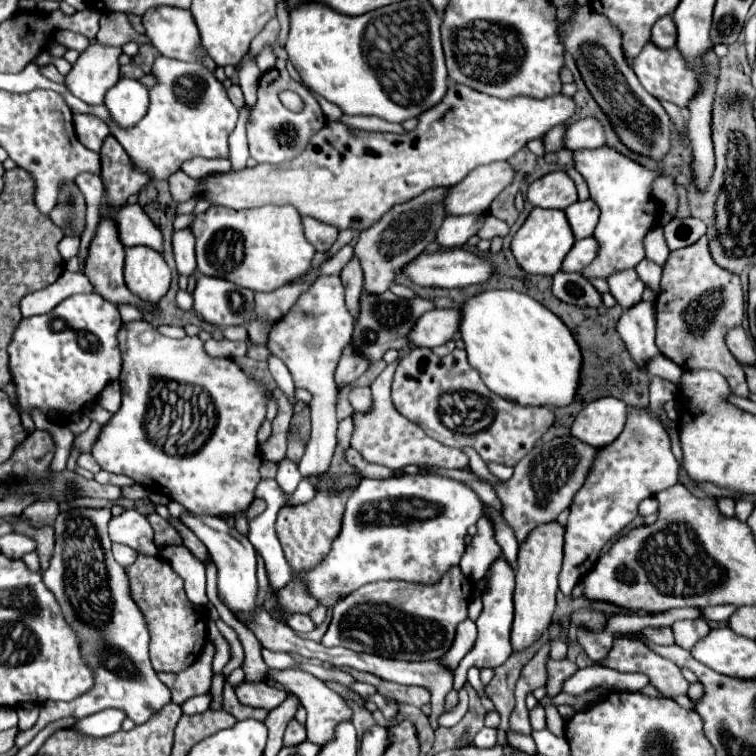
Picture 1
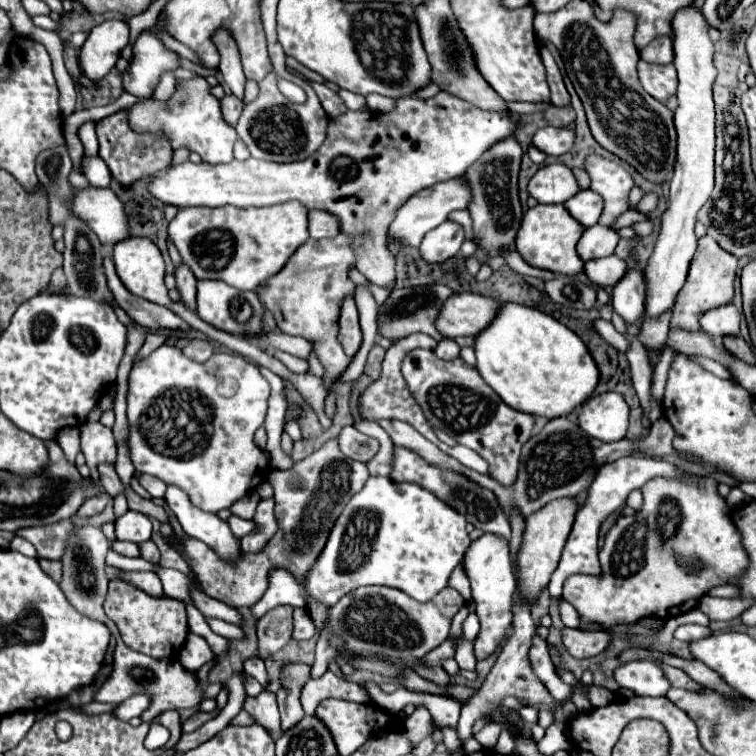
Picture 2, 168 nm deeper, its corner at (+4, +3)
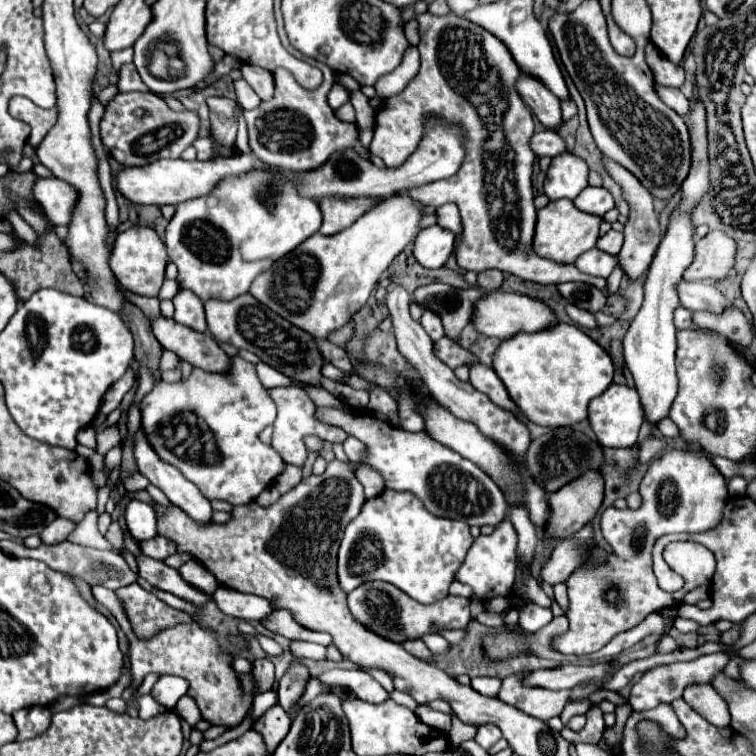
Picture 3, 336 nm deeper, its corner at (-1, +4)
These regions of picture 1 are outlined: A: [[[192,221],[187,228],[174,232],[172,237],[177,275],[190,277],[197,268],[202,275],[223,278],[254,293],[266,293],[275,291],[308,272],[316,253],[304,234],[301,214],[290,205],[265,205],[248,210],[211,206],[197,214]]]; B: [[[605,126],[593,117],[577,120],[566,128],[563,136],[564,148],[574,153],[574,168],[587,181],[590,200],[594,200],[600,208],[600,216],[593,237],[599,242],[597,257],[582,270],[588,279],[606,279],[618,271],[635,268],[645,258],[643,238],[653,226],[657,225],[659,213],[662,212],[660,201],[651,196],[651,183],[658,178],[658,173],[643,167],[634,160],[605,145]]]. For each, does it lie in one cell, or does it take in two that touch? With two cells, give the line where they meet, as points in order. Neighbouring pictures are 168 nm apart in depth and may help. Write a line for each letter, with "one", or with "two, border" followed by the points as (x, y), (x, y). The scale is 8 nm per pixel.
A: two, border (188, 226), (194, 237), (193, 248), (197, 267)
B: two, border (604, 145), (593, 148), (580, 148), (573, 152)

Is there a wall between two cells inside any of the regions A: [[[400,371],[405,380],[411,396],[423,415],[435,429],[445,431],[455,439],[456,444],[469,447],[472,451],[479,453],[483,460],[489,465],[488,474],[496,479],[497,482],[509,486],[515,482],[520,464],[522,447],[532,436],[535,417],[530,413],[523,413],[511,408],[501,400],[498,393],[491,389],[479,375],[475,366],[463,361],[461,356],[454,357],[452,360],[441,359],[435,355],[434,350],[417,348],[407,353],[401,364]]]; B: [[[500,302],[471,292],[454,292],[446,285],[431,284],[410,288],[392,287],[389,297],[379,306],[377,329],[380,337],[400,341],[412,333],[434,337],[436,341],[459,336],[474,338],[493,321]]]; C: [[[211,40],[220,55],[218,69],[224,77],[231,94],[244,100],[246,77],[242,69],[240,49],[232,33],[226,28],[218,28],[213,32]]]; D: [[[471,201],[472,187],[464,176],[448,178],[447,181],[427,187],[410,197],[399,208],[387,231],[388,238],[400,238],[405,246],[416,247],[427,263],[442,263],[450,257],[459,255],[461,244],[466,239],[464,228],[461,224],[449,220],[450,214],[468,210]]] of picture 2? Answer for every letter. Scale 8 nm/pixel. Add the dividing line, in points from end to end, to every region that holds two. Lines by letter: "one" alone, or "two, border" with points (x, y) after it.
A: one
B: two, border (453, 294), (440, 305), (433, 322), (434, 328), (443, 338)
C: one
D: two, border (448, 220), (445, 219), (436, 227), (431, 228), (422, 237), (418, 248)

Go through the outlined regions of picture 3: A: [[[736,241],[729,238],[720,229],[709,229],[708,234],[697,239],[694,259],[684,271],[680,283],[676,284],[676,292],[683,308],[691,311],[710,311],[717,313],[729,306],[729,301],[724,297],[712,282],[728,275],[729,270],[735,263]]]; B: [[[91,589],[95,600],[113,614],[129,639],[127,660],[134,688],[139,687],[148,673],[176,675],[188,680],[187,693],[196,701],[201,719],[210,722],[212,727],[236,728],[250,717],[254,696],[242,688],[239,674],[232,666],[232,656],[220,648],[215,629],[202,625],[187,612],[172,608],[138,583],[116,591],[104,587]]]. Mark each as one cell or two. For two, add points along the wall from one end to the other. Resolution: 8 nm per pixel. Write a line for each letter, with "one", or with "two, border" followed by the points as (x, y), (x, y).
A: two, border (682, 279), (690, 281), (706, 280), (711, 283)
B: two, border (116, 591), (131, 628), (139, 637), (151, 636), (160, 628), (194, 618)

